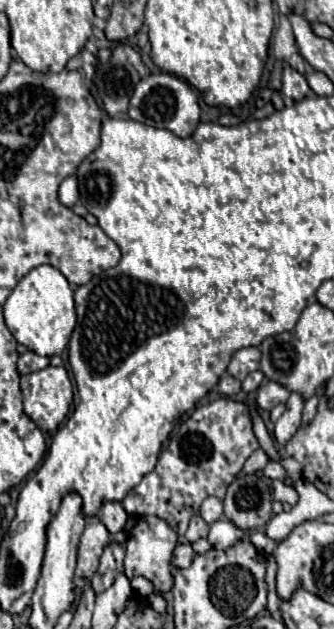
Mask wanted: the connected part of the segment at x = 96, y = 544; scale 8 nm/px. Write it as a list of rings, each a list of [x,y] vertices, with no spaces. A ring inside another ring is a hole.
[[[91,519],[81,535],[81,541],[79,541],[79,555],[77,555],[77,575],[79,577],[91,577],[95,571],[97,571],[97,565],[99,565],[99,557],[103,553],[103,547],[109,543],[109,541],[125,541],[127,535],[121,531],[117,535],[109,533],[107,527],[97,521],[97,519]]]

